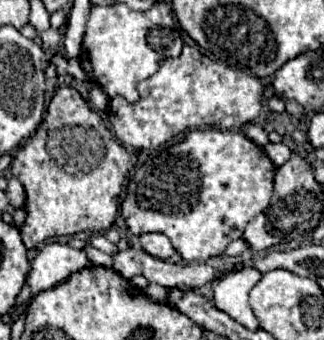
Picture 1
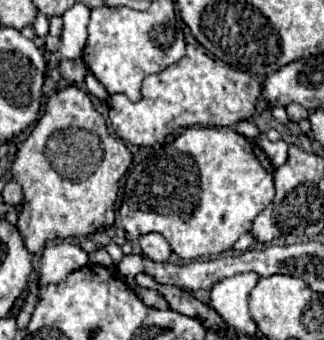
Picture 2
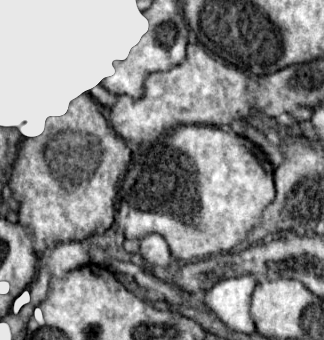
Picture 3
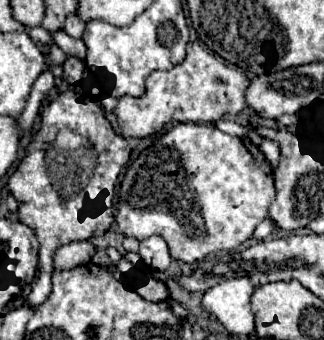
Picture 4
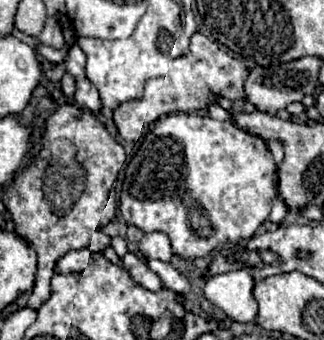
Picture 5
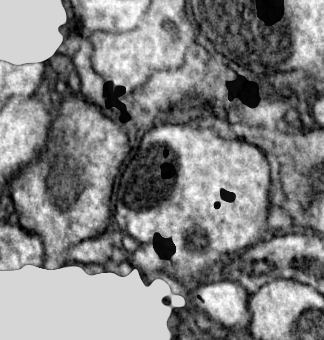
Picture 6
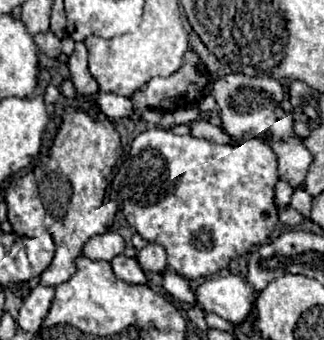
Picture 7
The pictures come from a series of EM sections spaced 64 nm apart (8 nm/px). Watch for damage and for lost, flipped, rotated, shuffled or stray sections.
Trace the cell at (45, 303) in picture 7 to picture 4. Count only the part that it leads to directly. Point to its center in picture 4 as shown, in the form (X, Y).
(12, 332)

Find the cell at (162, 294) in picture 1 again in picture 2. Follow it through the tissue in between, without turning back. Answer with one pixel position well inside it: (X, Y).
(151, 298)

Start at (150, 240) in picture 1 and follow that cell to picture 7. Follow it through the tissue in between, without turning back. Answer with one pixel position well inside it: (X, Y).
(153, 259)

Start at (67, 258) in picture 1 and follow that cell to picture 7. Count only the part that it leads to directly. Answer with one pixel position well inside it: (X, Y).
(111, 245)

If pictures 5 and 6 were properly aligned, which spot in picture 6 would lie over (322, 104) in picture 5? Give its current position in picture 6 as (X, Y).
(318, 113)

